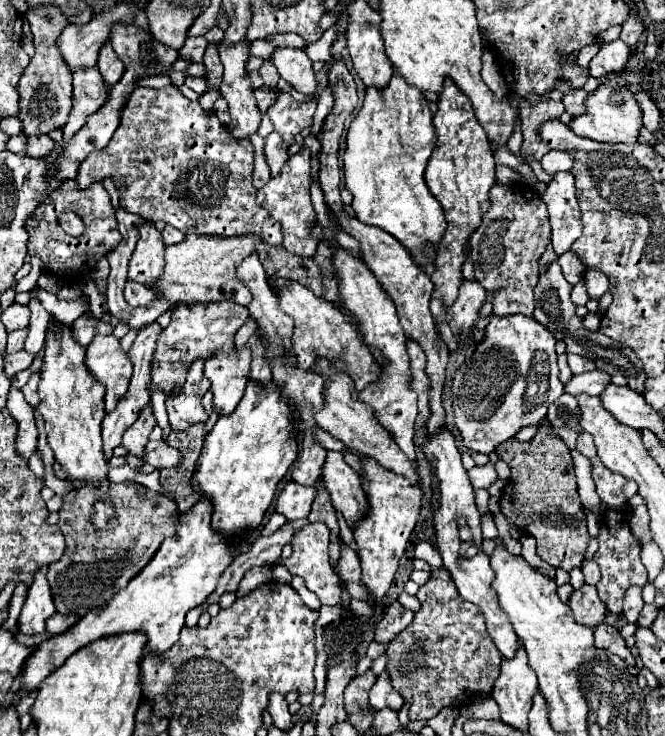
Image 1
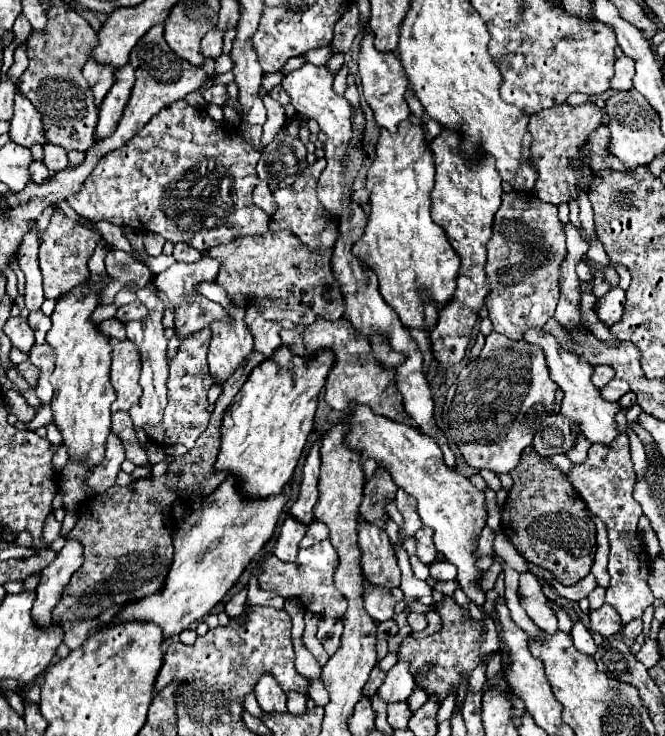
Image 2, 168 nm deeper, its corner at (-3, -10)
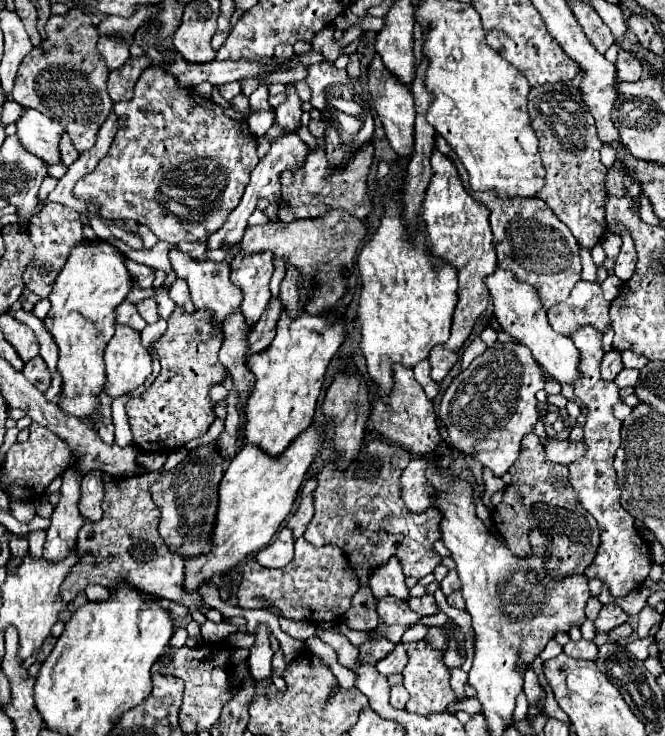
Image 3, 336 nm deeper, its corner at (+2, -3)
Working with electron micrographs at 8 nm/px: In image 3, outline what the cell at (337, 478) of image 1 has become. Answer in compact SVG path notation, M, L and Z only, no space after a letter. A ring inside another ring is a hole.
M391 558L385 566L373 570L369 578L369 588L377 600L385 596L393 596L399 600L409 600L409 588L405 584L405 576L401 574L401 564L397 558Z

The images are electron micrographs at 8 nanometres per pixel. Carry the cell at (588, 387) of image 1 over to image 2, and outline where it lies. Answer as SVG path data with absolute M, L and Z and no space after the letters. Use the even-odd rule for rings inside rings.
M612 379L606 387L600 389L600 393L602 393L602 399L606 399L606 401L618 401L618 399L628 391L628 389L630 389L630 387L628 387L626 381Z

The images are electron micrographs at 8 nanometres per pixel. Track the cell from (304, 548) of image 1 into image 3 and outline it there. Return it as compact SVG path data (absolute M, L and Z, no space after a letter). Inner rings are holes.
M305 538L295 544L293 560L277 570L263 568L255 558L251 558L243 570L243 580L237 590L237 600L241 608L265 608L275 616L289 620L319 622L341 622L343 614L349 610L353 592L357 592L357 576L349 572L349 562L337 546L313 546Z

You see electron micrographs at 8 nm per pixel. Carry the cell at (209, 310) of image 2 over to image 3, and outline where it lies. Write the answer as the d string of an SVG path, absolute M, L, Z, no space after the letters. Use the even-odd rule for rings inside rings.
M177 278L173 284L171 284L171 290L169 290L169 296L171 300L175 300L175 304L179 304L181 308L185 308L187 312L193 312L193 302L191 302L191 296L189 296L189 288L185 284L185 280Z

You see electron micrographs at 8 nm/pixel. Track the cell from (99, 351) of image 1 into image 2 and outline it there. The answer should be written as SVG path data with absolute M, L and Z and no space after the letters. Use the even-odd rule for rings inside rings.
M110 341L112 347L112 367L110 367L110 383L116 391L116 401L112 403L112 411L128 411L134 403L138 403L142 395L142 387L138 387L140 377L140 355L134 343Z

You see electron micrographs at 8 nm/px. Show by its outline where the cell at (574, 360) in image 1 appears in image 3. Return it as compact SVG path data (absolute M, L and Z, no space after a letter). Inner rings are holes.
M617 352L605 354L603 362L601 362L601 378L603 380L615 380L615 376L617 376L619 370L623 370L621 354L617 354Z

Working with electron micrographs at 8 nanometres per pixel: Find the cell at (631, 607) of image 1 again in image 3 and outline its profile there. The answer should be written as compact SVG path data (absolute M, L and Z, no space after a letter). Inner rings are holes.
M621 624L621 626L617 626L615 630L609 632L609 642L621 642L623 638L631 636L631 632L633 632L631 624Z

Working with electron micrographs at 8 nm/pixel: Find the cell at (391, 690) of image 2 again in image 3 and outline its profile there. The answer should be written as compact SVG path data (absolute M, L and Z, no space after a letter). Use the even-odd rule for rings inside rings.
M399 642L389 656L385 656L383 660L377 662L377 670L379 670L383 676L401 674L401 670L405 668L405 664L407 664L407 646L405 646L403 642Z

